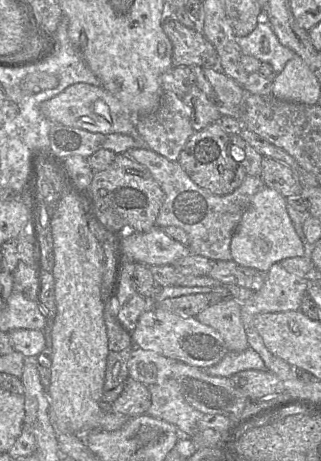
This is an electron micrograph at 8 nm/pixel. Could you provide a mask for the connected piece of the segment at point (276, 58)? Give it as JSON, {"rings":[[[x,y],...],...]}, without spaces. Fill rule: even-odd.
{"rings":[[[264,18],[258,22],[251,33],[239,37],[237,42],[243,55],[252,56],[262,63],[270,64],[277,74],[297,55],[279,42],[271,25]]]}

